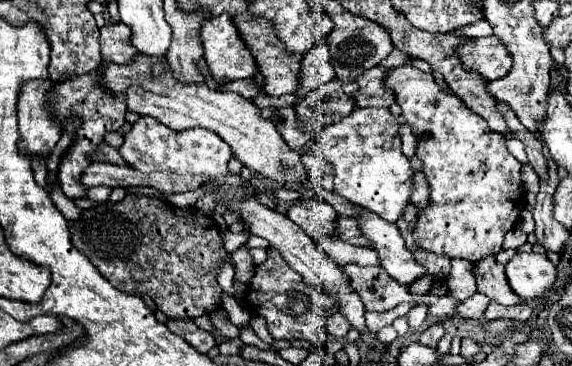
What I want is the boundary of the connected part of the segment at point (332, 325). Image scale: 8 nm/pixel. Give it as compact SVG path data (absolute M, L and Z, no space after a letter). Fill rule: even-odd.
M339 315L327 317L327 333L331 339L343 339L349 331L349 323L345 319L339 319Z

